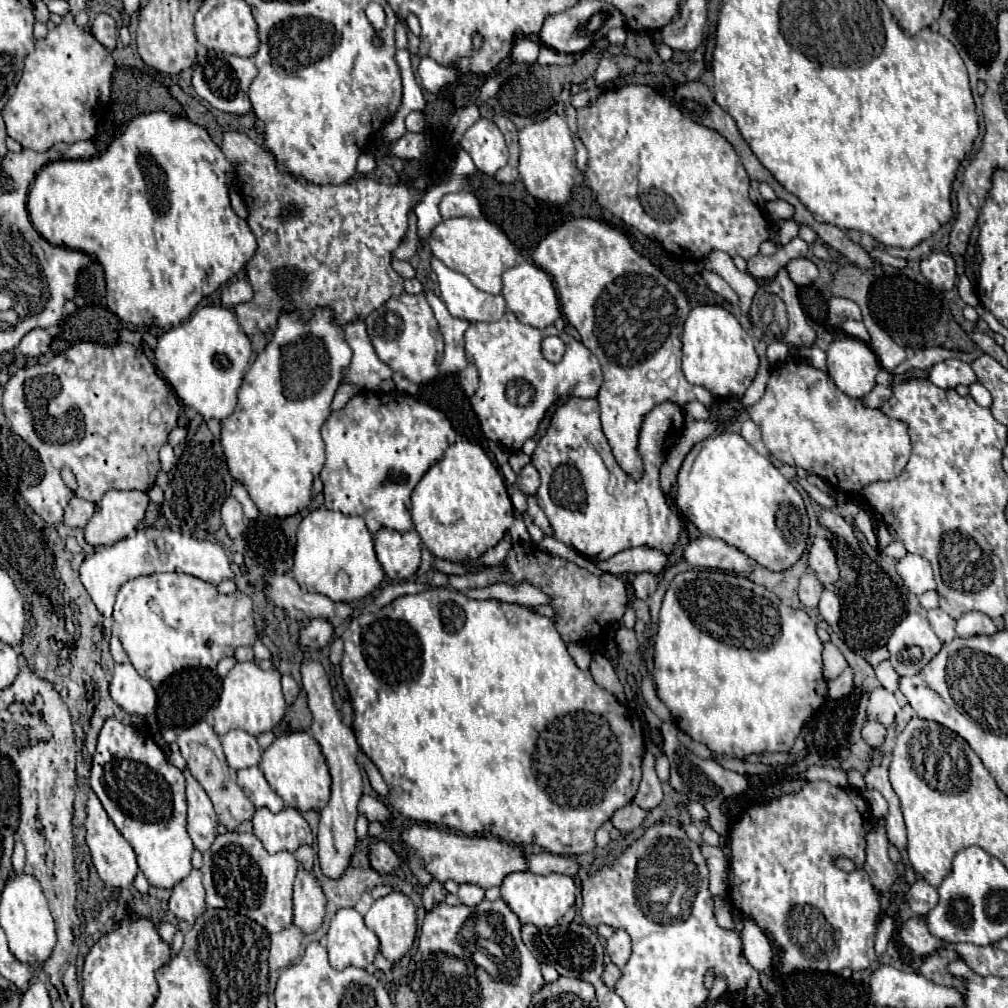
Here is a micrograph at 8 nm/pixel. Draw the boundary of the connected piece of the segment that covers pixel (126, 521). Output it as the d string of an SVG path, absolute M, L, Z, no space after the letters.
M108 490L92 520L86 524L86 540L94 546L114 544L136 532L136 526L144 520L150 498L140 490Z

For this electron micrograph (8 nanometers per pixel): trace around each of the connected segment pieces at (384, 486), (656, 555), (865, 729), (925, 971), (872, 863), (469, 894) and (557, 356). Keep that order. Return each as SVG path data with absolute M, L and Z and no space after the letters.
M360 392L348 400L348 404L330 414L322 426L322 438L326 444L326 464L320 472L324 482L324 498L328 510L338 510L342 514L362 516L368 530L376 534L380 528L392 530L412 530L410 514L410 494L428 472L430 466L440 462L444 450L456 442L456 432L450 420L436 408L414 400L408 394L378 394Z
M632 548L618 552L608 560L592 560L602 572L620 576L626 572L652 572L658 574L666 566L666 556L662 552L652 552L652 548Z
M872 720L864 722L864 726L862 726L862 738L866 740L866 744L870 748L882 746L884 736L886 736L886 728L880 722L872 722Z
M940 948L940 950L932 952L930 956L926 956L916 972L922 974L924 978L932 980L934 984L950 986L950 988L956 988L958 992L966 994L968 982L962 980L962 978L956 978L956 976L952 976L952 974L948 972L948 964L950 964L950 962L956 962L956 960L960 960L960 956L958 956L952 948Z
M876 824L876 828L866 836L866 872L872 880L872 886L878 892L888 892L896 880L894 864L888 858L888 836L886 830Z
M460 884L458 898L466 906L476 906L484 900L484 890L480 886L474 886L474 884Z
M548 336L542 344L542 352L544 352L544 358L550 360L552 363L560 361L564 355L566 345L558 338L558 336Z

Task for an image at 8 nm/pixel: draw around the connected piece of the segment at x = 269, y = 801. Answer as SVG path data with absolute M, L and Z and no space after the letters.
M246 768L238 772L238 784L244 790L244 794L252 800L252 804L256 808L268 808L274 814L282 812L286 806L282 802L282 798L268 786L264 774L260 768Z

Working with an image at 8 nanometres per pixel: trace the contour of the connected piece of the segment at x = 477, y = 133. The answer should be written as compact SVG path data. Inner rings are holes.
M478 120L470 126L460 146L472 156L476 168L484 174L496 174L508 162L508 148L500 128L492 120Z

